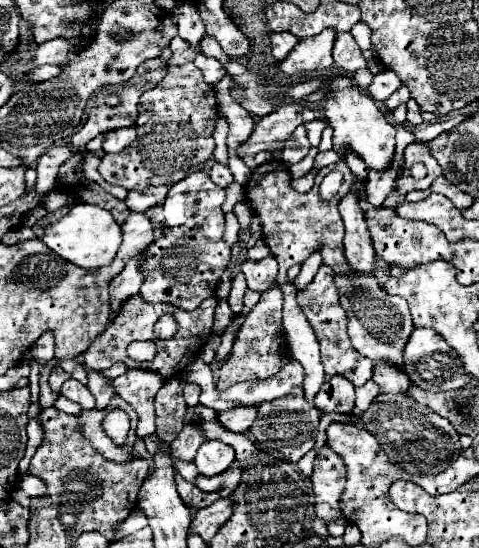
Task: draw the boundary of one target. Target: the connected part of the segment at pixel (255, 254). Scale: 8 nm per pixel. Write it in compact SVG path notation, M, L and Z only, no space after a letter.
M259 238L259 240L247 250L247 258L253 260L253 262L257 262L257 260L263 260L265 256L269 256L269 252L267 252L267 242L265 242L263 238Z

